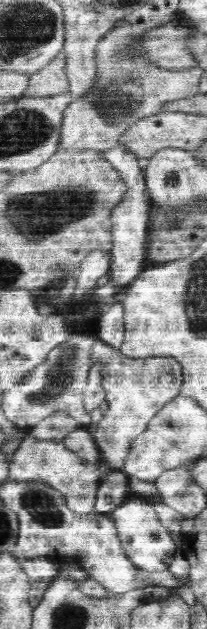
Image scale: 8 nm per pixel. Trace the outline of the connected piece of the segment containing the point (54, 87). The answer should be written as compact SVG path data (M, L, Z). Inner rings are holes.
M62 50L44 68L40 68L29 75L30 86L25 90L25 94L52 96L66 92L66 88L69 88L69 80L65 73L65 60L65 53Z

